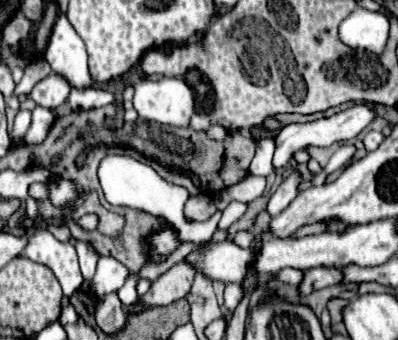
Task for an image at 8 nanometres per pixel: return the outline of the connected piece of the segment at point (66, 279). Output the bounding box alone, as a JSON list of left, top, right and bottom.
[20,229,84,297]

